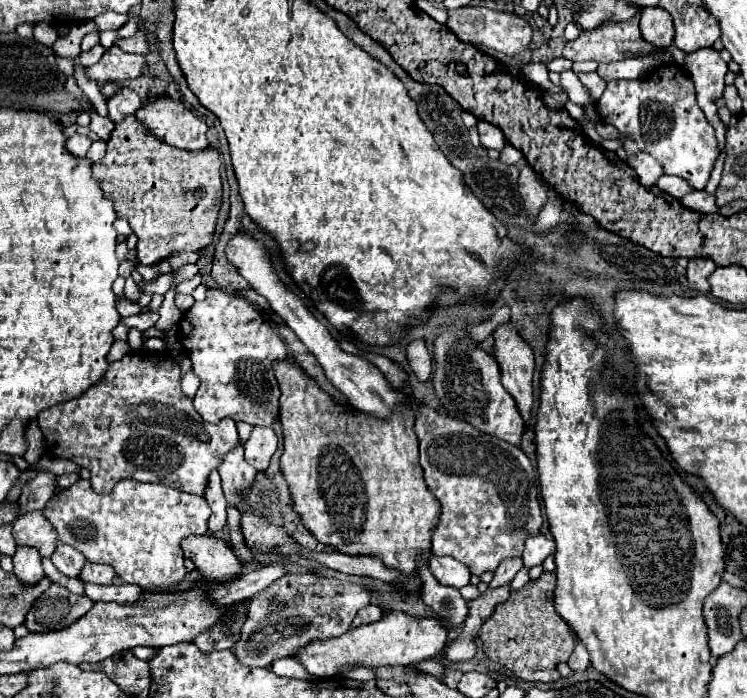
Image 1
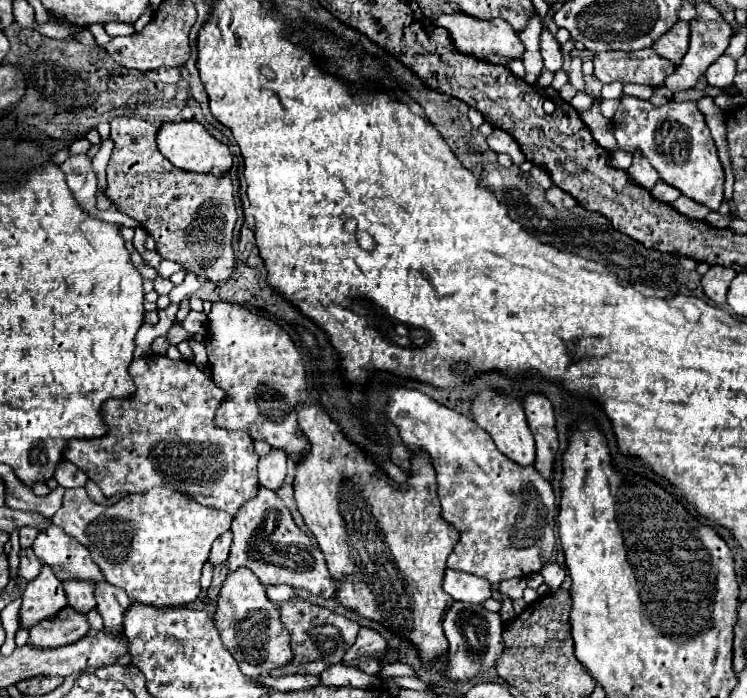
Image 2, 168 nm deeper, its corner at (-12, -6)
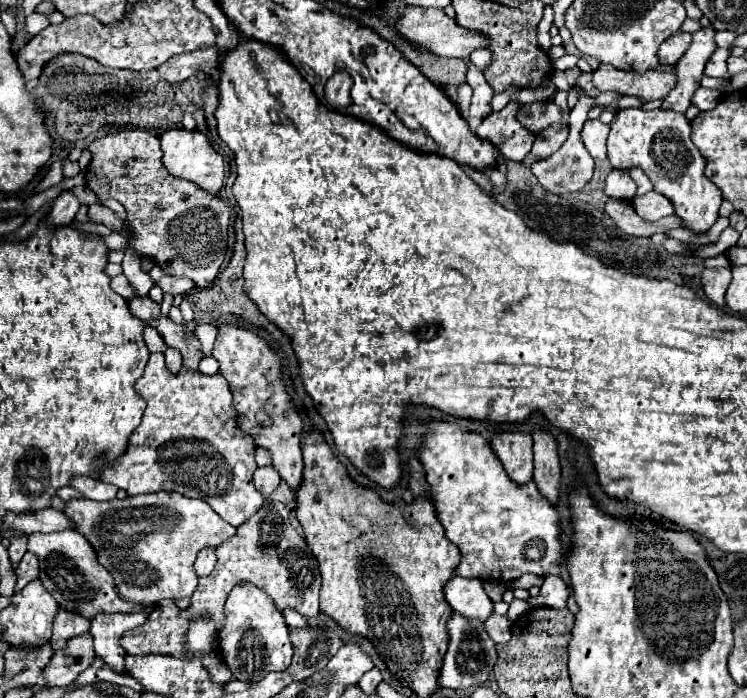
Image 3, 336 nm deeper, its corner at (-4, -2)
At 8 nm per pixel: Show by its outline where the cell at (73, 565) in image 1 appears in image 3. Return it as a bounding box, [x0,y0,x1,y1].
[52,609,88,651]

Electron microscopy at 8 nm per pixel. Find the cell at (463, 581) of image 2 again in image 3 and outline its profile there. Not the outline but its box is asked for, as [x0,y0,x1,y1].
[444,577,492,621]

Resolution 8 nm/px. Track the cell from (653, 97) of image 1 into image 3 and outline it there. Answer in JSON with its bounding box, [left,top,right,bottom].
[608,109,722,233]

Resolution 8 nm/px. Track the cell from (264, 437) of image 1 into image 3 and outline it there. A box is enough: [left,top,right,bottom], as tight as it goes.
[254,465,280,497]

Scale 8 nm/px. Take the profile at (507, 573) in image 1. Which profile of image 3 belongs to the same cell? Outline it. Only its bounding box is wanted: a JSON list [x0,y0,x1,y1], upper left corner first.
[484,613,512,643]

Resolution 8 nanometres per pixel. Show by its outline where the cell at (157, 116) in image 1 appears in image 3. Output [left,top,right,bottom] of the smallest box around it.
[160,129,224,193]

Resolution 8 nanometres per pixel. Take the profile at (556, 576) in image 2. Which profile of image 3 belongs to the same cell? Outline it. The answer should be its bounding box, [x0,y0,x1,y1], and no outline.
[530,575,568,607]

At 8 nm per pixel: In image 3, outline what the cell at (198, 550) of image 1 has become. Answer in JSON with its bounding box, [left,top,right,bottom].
[218,583,292,681]

